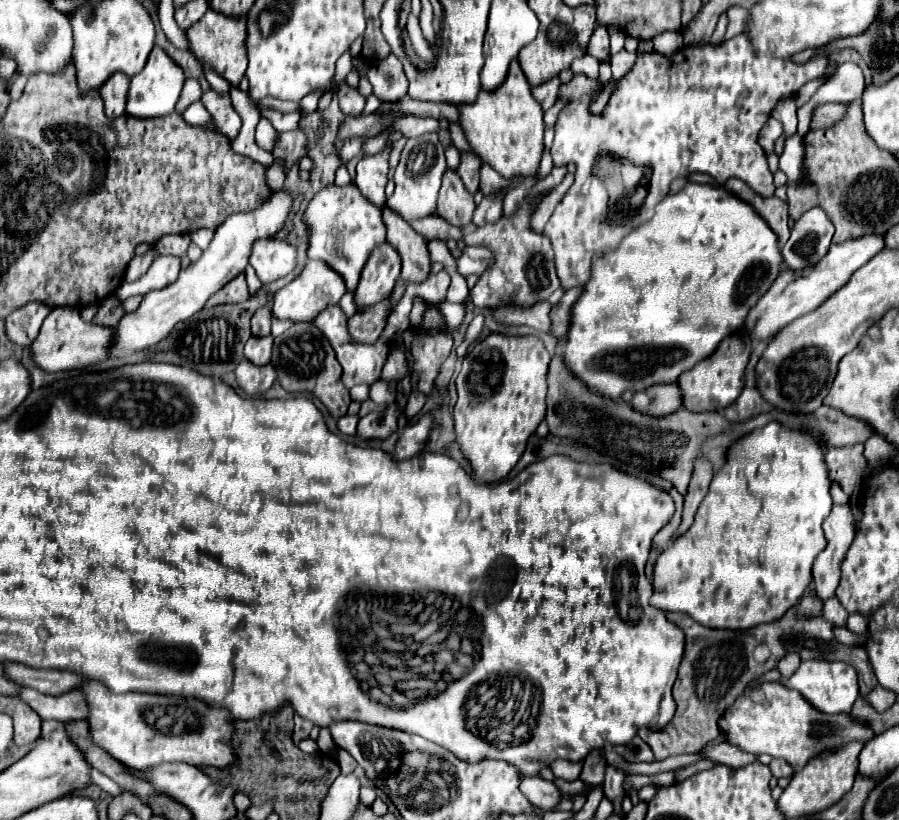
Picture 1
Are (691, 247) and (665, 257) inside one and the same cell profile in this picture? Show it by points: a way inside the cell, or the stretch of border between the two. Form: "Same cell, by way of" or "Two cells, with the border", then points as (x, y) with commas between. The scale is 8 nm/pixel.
Same cell, by way of (678, 251)

